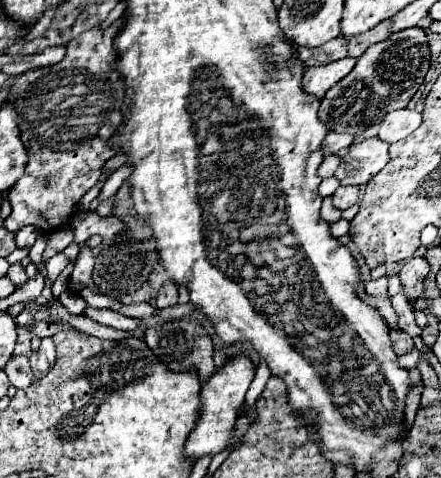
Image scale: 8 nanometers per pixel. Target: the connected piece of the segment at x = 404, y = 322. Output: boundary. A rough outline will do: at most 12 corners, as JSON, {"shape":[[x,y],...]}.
{"shape":[[402,292],[392,298],[400,326],[412,338],[422,336],[412,306]]}

